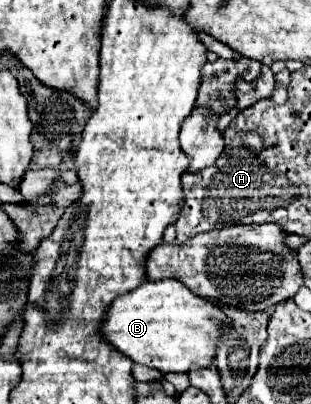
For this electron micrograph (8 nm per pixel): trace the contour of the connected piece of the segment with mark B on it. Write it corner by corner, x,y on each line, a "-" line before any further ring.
175,279
145,281
137,289
119,295
107,307
101,337
131,361
163,373
187,373
195,367
211,367
219,327
229,323
211,301
193,295

